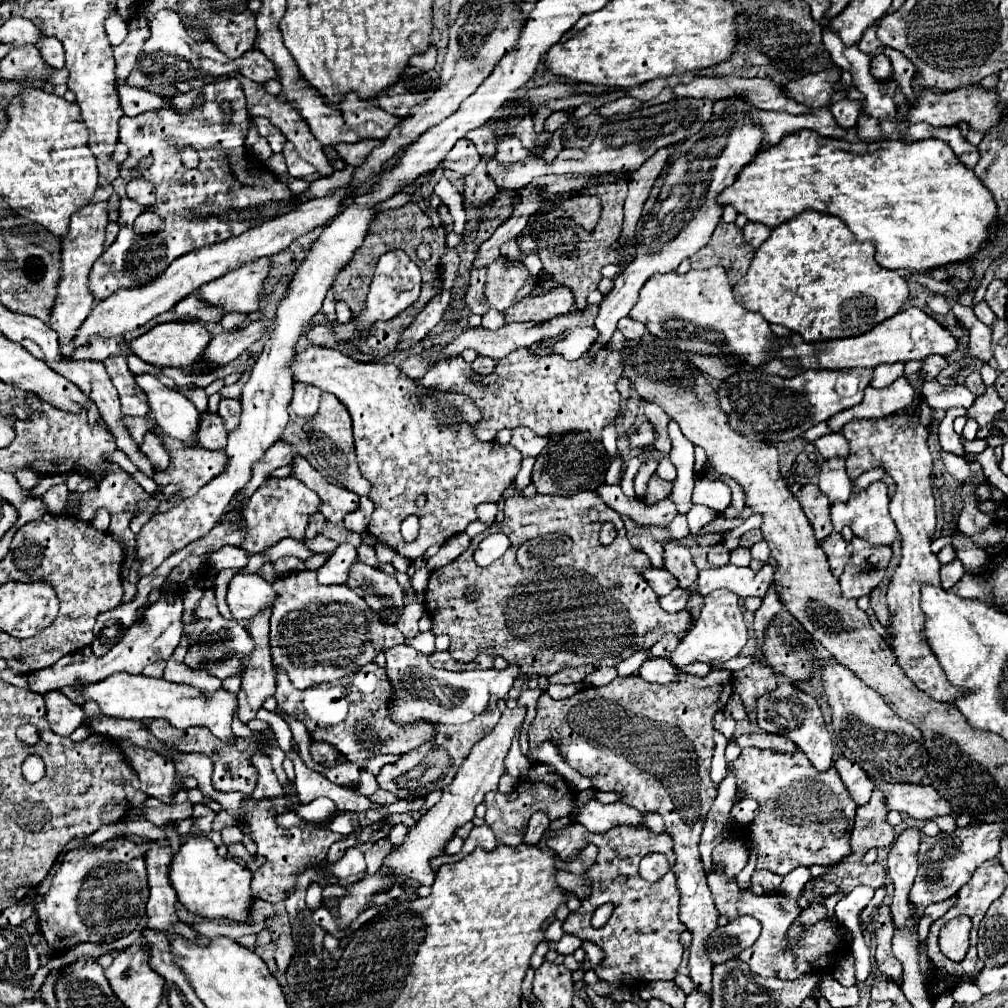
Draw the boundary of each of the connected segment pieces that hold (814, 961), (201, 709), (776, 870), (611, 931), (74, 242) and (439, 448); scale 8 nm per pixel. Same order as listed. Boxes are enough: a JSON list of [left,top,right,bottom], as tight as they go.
[[708,868,848,980],[76,674,236,744],[728,748,858,876],[546,824,686,984],[50,202,108,344],[292,346,522,560]]

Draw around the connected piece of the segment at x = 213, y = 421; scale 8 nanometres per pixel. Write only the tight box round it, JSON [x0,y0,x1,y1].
[196,412,226,450]

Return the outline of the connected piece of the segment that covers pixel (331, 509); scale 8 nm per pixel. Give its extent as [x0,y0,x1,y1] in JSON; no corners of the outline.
[292,454,358,522]

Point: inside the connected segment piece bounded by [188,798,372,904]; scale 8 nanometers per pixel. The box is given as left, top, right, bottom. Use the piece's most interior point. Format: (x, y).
(288, 852)

